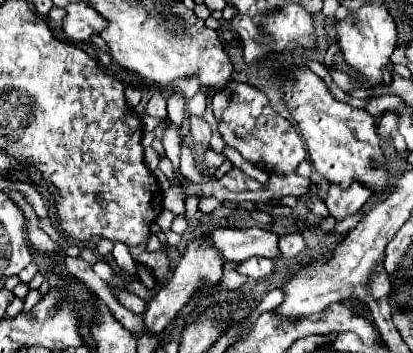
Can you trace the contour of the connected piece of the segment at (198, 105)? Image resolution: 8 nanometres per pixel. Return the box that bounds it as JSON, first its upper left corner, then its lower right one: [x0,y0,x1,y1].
[187,92,207,116]

